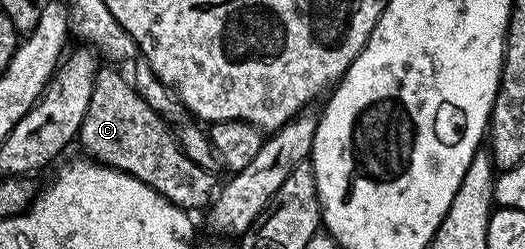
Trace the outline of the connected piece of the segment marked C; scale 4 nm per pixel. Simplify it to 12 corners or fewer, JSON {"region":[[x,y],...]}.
{"region":[[99,67],[87,157],[205,209],[215,173],[118,73]]}

